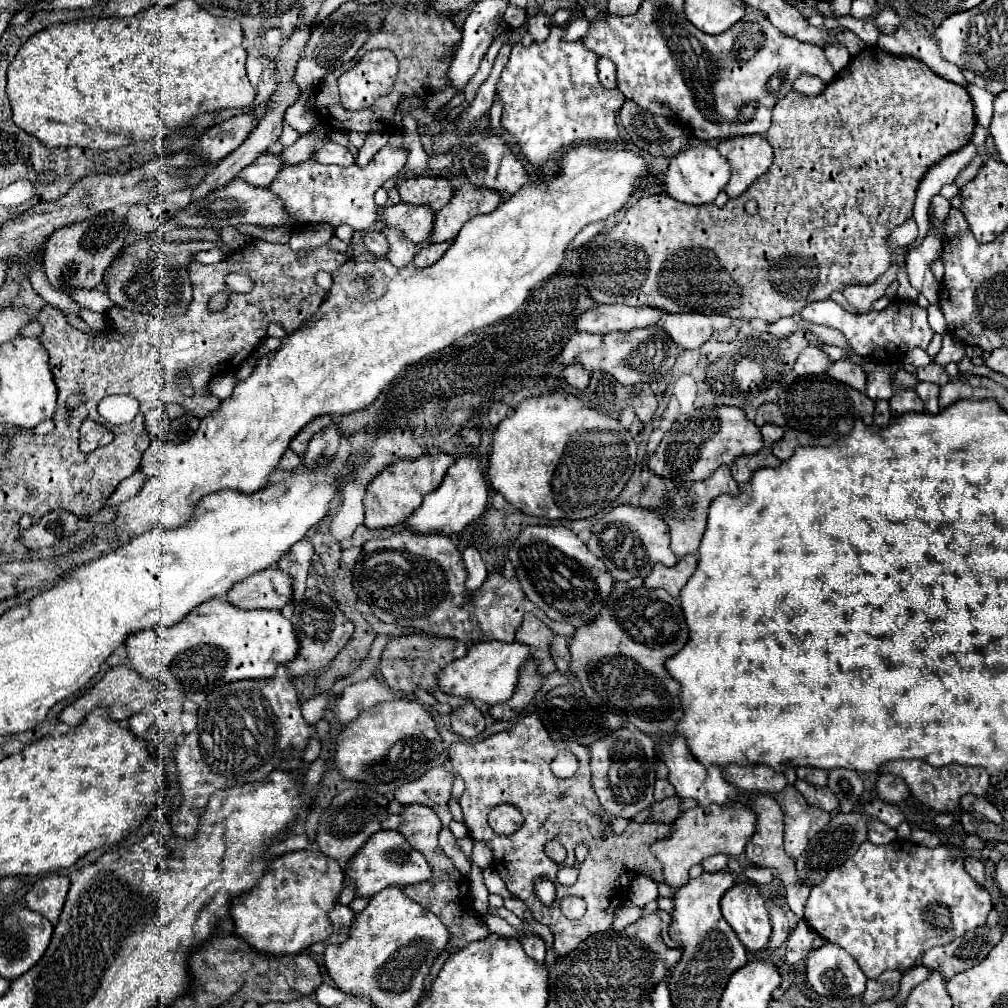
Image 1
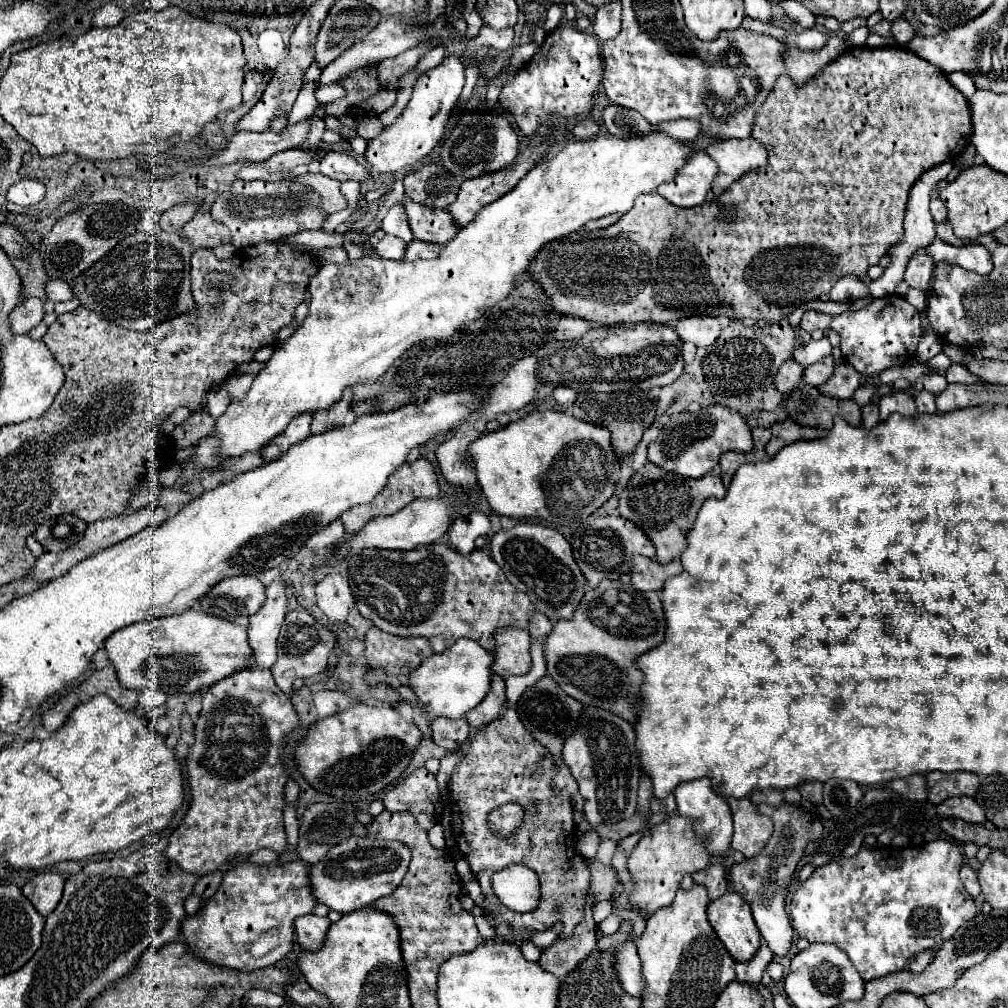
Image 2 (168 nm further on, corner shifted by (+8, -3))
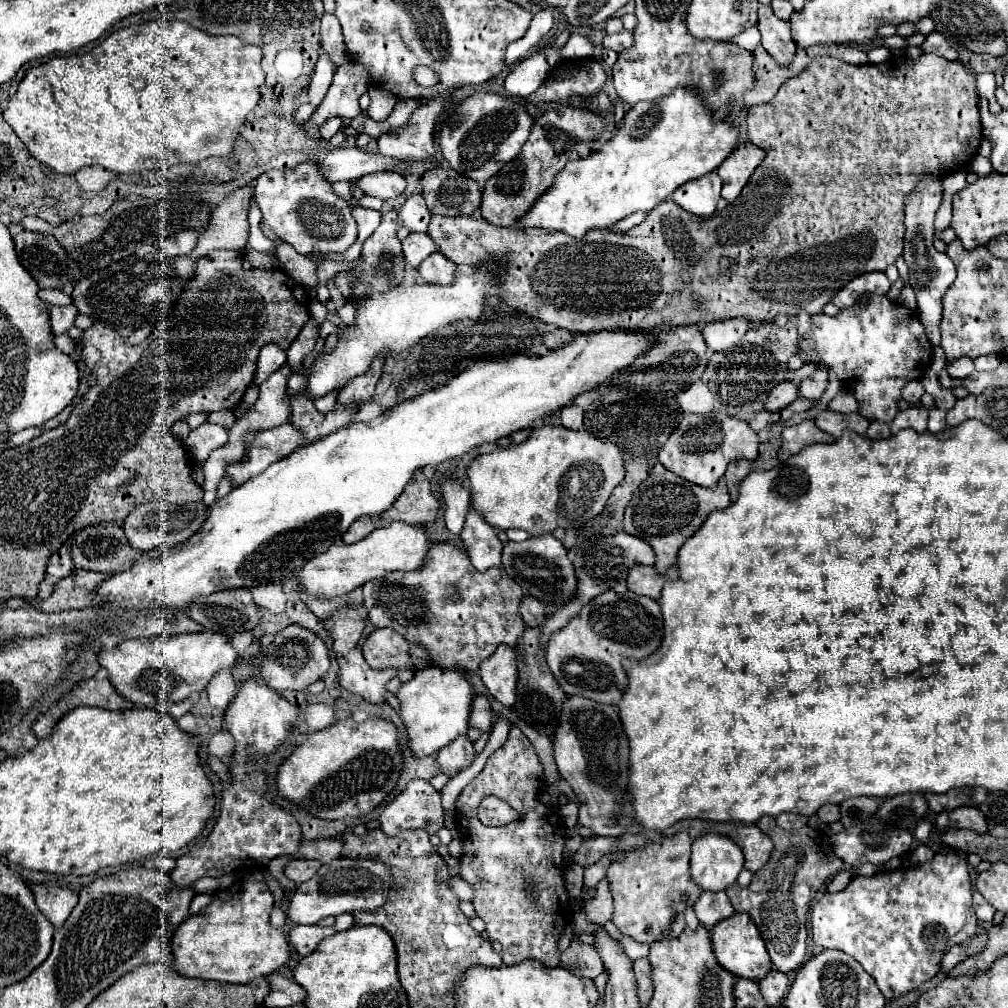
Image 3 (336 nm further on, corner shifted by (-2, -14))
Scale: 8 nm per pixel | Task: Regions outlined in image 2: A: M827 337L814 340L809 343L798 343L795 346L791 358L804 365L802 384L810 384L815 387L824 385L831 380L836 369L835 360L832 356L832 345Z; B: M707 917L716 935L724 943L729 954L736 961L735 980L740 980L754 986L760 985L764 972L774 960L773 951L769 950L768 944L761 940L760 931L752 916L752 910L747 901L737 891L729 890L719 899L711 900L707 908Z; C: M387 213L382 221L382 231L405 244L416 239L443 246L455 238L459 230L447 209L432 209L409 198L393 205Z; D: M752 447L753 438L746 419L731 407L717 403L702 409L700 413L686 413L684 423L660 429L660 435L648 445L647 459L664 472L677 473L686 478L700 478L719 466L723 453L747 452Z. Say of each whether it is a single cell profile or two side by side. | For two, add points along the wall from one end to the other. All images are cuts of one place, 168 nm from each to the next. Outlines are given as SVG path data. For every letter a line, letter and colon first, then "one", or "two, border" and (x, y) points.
A: two, border (831, 355), (823, 356), (804, 368)
B: two, border (762, 941), (748, 960), (736, 962)
C: two, border (403, 202), (402, 206), (407, 223), (414, 238)
D: one

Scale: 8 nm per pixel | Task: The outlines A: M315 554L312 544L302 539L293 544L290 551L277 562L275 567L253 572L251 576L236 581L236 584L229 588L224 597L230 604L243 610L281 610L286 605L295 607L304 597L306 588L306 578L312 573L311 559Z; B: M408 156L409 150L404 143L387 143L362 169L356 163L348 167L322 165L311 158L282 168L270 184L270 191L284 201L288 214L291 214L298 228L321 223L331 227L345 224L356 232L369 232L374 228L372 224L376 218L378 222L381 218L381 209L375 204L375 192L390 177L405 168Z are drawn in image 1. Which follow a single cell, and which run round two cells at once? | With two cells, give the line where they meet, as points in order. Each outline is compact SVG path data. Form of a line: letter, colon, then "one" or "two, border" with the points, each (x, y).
A: two, border (276, 565), (291, 579), (291, 598), (287, 602), (288, 604)
B: one

